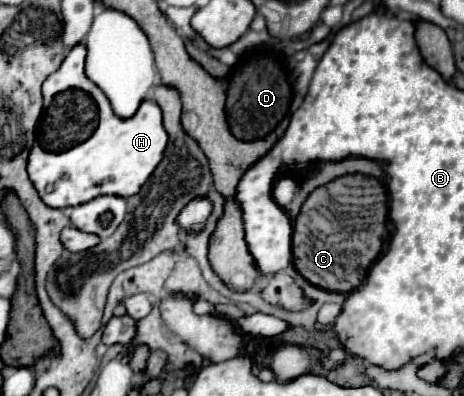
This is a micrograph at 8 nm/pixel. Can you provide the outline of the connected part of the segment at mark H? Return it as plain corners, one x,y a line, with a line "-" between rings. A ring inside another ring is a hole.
83,44
73,46
59,70
47,76
41,90
43,114
35,140
41,150
35,150
33,144
27,172
41,200
51,208
85,204
103,194
123,198
137,194
161,162
167,146
161,108
147,100
133,118
117,118
107,96
85,76
85,56
87,50

